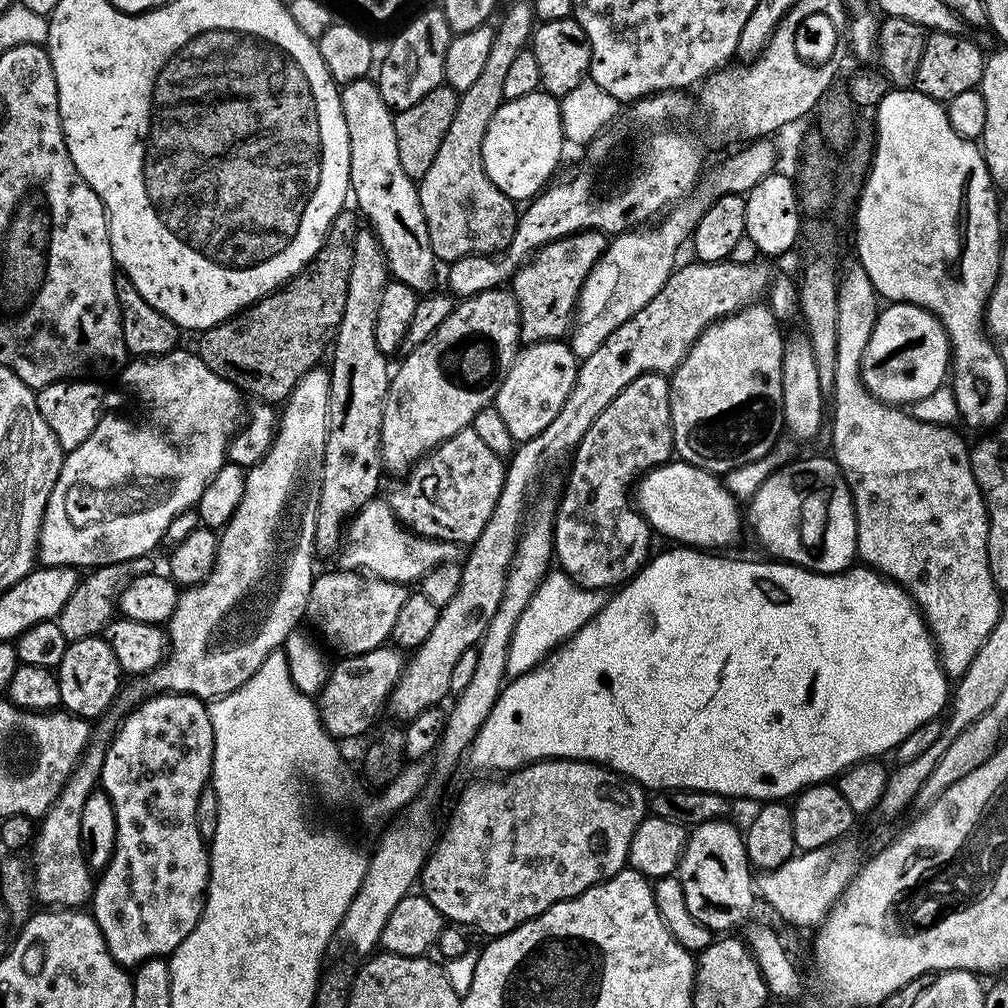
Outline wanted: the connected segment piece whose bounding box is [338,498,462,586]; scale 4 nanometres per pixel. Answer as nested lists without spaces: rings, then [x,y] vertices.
[[[373,498],[358,508],[348,521],[339,556],[341,569],[355,570],[392,584],[412,586],[440,564],[457,563],[461,559],[462,548],[459,543],[417,535],[396,519],[387,499]]]

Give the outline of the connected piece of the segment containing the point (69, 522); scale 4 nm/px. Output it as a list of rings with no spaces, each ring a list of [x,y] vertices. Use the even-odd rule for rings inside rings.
[[[195,351],[167,352],[161,356],[145,356],[129,359],[123,368],[119,369],[120,389],[109,391],[106,396],[106,407],[100,416],[98,426],[94,426],[94,434],[82,442],[74,451],[64,457],[64,465],[58,474],[58,482],[54,482],[54,490],[50,490],[50,498],[46,502],[46,510],[40,527],[40,543],[38,545],[38,560],[45,568],[74,568],[77,570],[91,570],[100,568],[103,564],[120,563],[123,560],[136,560],[140,556],[147,557],[152,547],[163,541],[166,526],[174,522],[178,514],[195,509],[202,497],[202,492],[216,475],[219,468],[226,463],[228,455],[228,441],[236,434],[242,423],[242,408],[240,412],[240,389],[234,387],[226,378],[214,374],[206,362]]]

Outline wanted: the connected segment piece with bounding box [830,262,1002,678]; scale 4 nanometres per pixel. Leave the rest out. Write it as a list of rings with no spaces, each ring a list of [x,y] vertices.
[[[859,262],[843,265],[839,273],[839,284],[837,286],[837,362],[835,363],[834,390],[833,397],[836,405],[830,408],[830,424],[832,420],[832,449],[831,455],[840,467],[840,473],[846,478],[848,489],[852,495],[852,505],[856,515],[856,555],[867,567],[875,568],[882,576],[887,576],[889,580],[896,581],[909,596],[912,597],[917,608],[920,610],[924,623],[927,624],[929,633],[935,643],[937,653],[940,658],[940,665],[944,667],[944,674],[949,678],[959,678],[966,674],[966,666],[974,662],[974,654],[986,642],[990,630],[1000,617],[1002,607],[1001,589],[994,586],[994,578],[990,576],[990,562],[986,562],[986,534],[988,533],[988,515],[984,509],[984,499],[980,493],[978,482],[972,473],[972,458],[969,445],[964,445],[964,440],[952,428],[943,428],[940,424],[931,424],[928,420],[919,420],[916,416],[911,416],[911,411],[900,406],[885,404],[884,401],[871,396],[866,390],[866,386],[860,377],[860,363],[866,354],[866,346],[870,342],[870,334],[876,325],[876,318],[882,311],[881,301],[876,295],[874,286],[866,274],[866,270]]]

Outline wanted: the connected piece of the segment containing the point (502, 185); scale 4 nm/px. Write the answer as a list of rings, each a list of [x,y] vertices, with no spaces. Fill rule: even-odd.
[[[541,90],[526,94],[526,98],[505,100],[494,118],[490,118],[490,130],[486,130],[486,138],[482,142],[482,162],[490,182],[494,182],[494,186],[498,186],[502,194],[506,194],[513,202],[528,202],[539,196],[549,181],[557,175],[556,167],[560,164],[560,155],[564,148],[566,149],[566,141],[560,117],[560,101]]]

